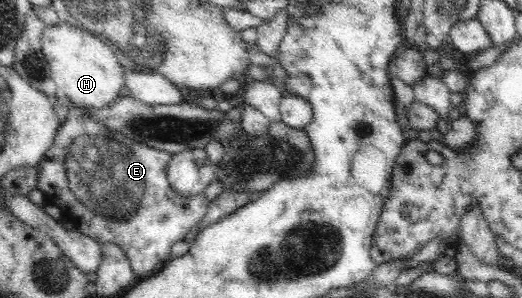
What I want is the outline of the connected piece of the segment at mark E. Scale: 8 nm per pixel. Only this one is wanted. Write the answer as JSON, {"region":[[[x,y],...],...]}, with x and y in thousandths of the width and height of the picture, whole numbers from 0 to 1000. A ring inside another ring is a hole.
{"region":[[[136,352],[128,396],[115,413],[109,450],[84,534],[75,544],[69,631],[86,654],[86,685],[102,685],[128,705],[142,765],[174,795],[190,819],[224,815],[251,883],[259,933],[284,930],[305,906],[326,866],[328,826],[352,805],[356,785],[393,725],[400,681],[391,651],[351,661],[328,634],[320,597],[320,560],[330,517],[289,497],[230,443],[211,440],[195,409],[180,403],[165,366]]]}

